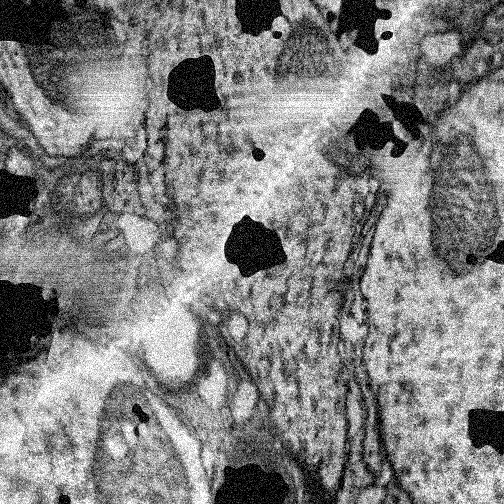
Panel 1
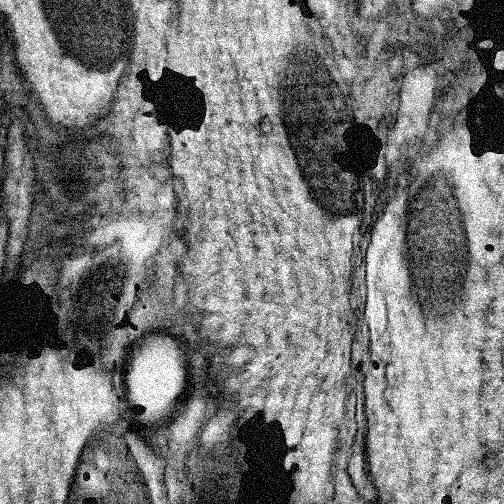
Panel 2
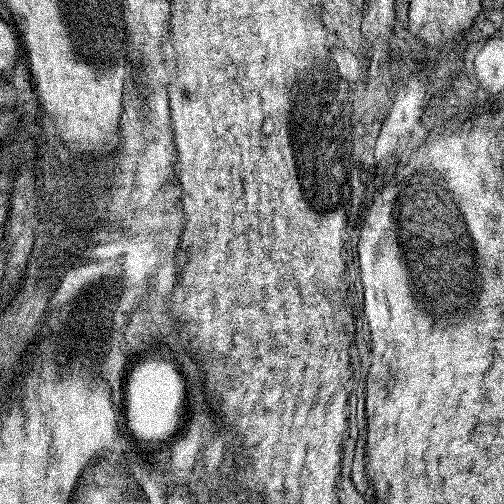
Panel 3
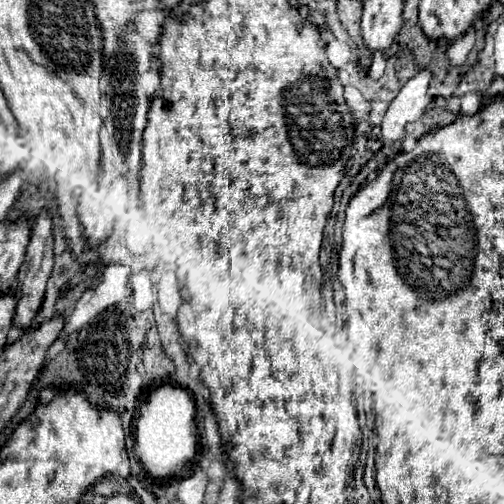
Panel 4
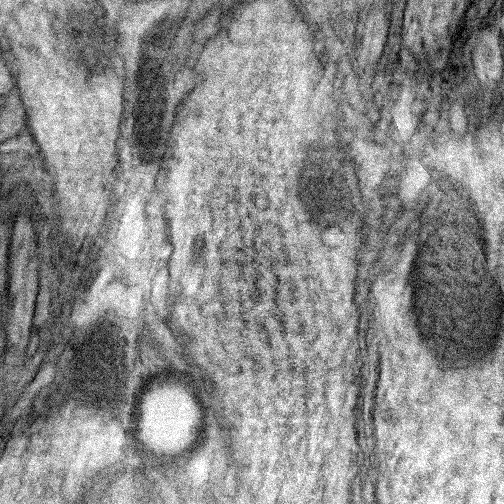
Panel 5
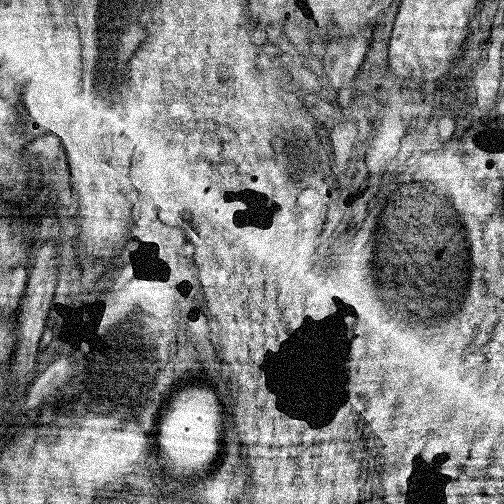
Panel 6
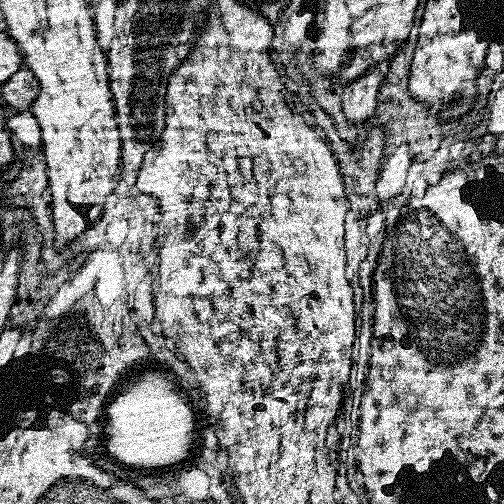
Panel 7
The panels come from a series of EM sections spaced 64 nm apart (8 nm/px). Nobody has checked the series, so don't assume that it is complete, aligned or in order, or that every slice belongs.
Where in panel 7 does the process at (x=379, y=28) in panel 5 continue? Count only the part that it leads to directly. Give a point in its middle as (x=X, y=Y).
(x=360, y=96)

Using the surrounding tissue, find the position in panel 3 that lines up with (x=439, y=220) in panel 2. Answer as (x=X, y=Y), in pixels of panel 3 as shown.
(x=434, y=203)

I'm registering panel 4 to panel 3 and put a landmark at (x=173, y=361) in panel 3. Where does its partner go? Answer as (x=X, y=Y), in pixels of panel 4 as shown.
(x=189, y=388)

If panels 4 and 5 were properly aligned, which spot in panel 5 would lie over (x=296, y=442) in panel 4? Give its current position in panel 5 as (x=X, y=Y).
(x=294, y=454)

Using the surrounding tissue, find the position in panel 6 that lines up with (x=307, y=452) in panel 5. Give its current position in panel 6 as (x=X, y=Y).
(x=320, y=470)

